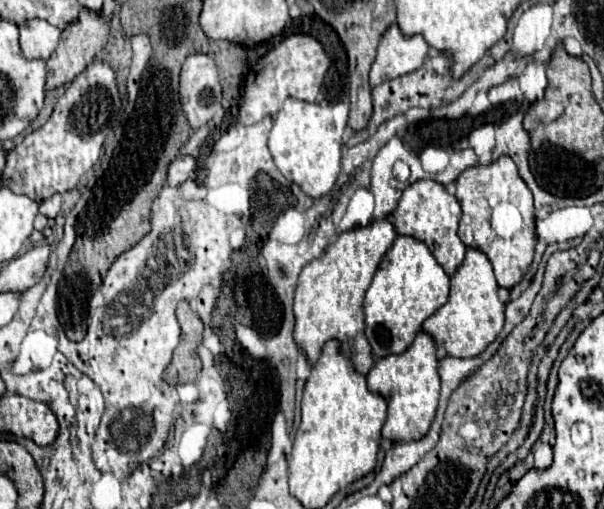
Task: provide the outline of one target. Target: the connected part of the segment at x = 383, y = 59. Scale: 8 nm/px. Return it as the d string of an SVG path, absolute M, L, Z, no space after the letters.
M394 23L386 29L380 39L376 59L370 69L370 85L380 85L382 81L412 73L418 69L428 55L428 45L424 37L406 37Z

